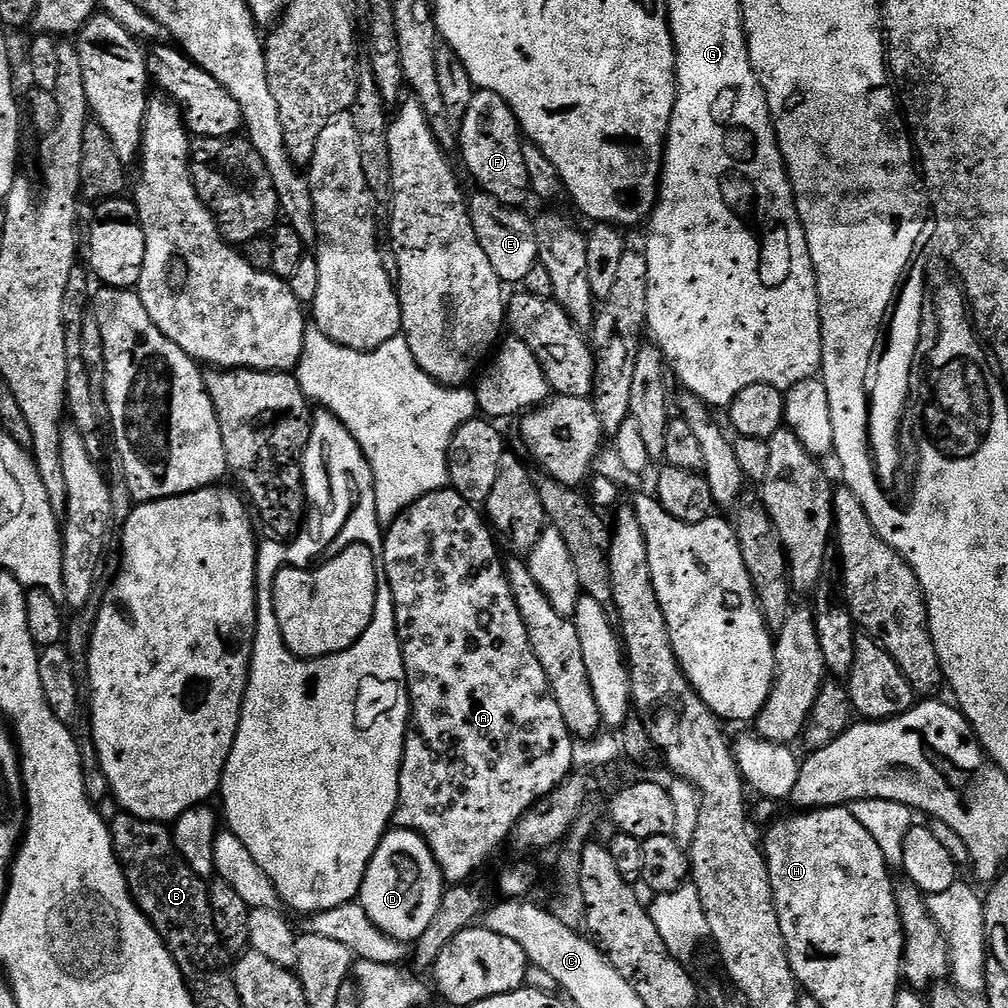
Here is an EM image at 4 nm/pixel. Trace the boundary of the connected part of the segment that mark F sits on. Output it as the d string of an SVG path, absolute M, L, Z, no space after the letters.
M481 88L470 98L470 110L466 110L466 118L458 124L458 156L464 159L470 175L476 179L476 188L493 196L498 202L502 202L508 208L519 209L524 199L529 199L530 189L528 175L526 174L526 162L522 162L522 133L516 116L511 106L498 94Z

